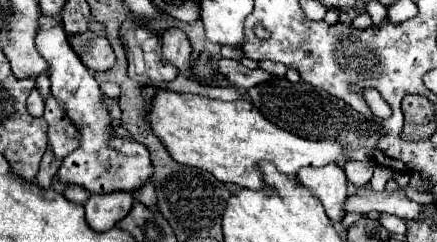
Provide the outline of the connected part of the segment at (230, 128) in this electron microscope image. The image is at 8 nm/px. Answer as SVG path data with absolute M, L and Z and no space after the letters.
M157 90L157 94L153 96L153 102L147 110L147 118L149 118L149 126L153 128L153 132L163 142L163 146L167 148L167 152L171 154L171 158L175 162L193 166L193 168L201 168L201 170L213 174L223 184L235 184L235 186L249 188L249 190L265 188L261 172L257 168L257 160L273 162L277 166L277 170L283 172L285 176L297 176L297 170L301 166L325 166L331 162L345 166L345 162L347 162L345 152L339 148L337 142L315 142L315 140L305 140L291 132L285 132L285 130L277 128L275 124L271 124L269 120L265 120L263 114L247 100L223 102L223 100L205 98L199 94L177 94L177 92L169 92L169 90Z

